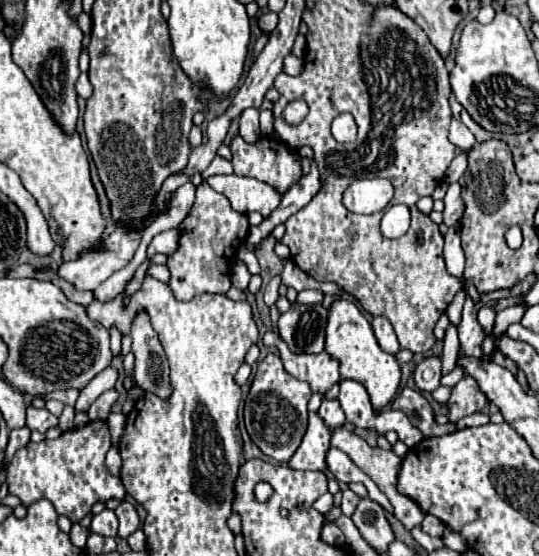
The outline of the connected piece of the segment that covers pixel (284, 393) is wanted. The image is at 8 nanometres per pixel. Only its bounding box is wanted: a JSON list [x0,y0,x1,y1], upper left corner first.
[245,353,311,463]

